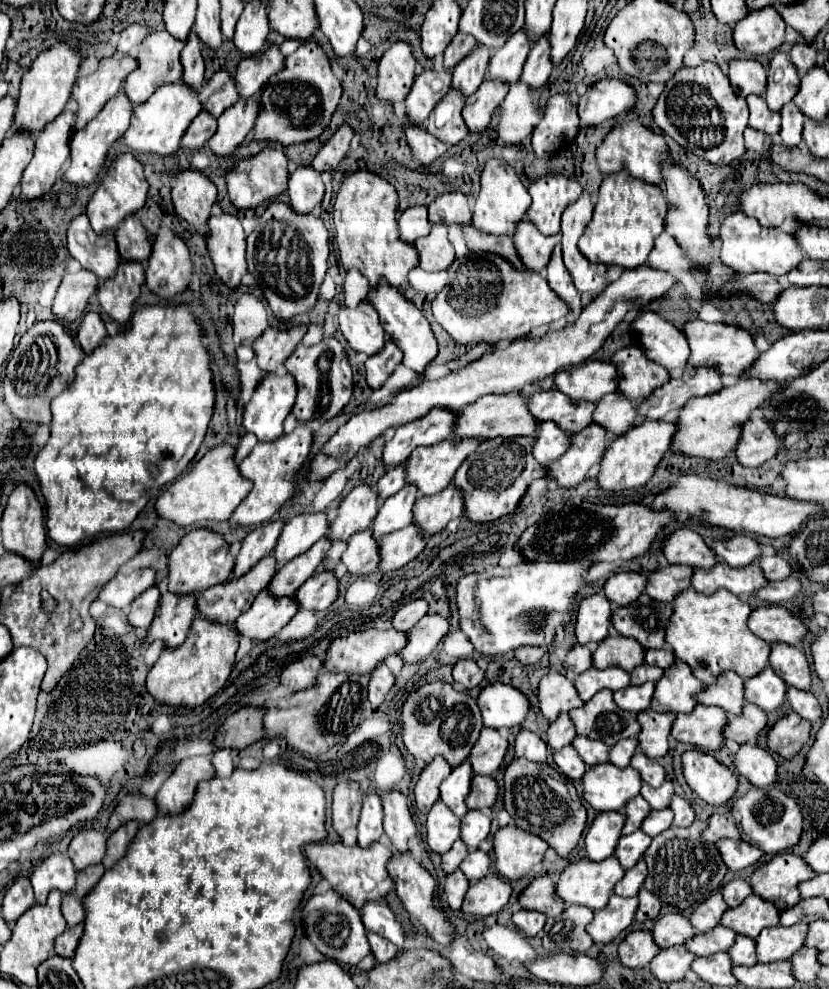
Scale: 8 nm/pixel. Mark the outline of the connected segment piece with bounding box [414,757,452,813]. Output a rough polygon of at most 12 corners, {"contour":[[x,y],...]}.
{"contour":[[436,757],[414,787],[416,807],[428,813],[440,799],[440,783],[452,773]]}

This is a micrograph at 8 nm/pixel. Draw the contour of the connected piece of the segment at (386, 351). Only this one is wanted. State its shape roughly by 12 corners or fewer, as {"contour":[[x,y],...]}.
{"contour":[[386,341],[365,362],[366,382],[380,389],[400,365],[403,353]]}

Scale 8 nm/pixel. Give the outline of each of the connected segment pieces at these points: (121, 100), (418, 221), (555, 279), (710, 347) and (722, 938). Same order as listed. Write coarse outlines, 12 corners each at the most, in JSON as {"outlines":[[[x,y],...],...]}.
{"outlines":[[[120,91],[70,137],[64,181],[96,183],[112,143],[130,125]],[[410,207],[398,219],[400,239],[414,243],[430,233],[426,207]],[[560,247],[544,271],[554,293],[570,307],[568,323],[582,311],[580,293],[562,263]],[[694,319],[682,333],[692,367],[740,377],[760,353],[750,333]],[[718,925],[686,947],[698,957],[728,951],[736,931]]]}

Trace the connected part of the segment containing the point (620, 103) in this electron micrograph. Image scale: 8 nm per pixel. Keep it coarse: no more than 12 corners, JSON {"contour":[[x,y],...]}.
{"contour":[[620,79],[588,87],[578,101],[582,127],[632,111],[636,91]]}

